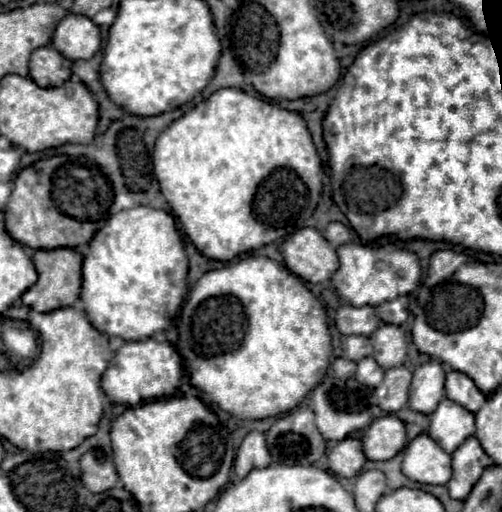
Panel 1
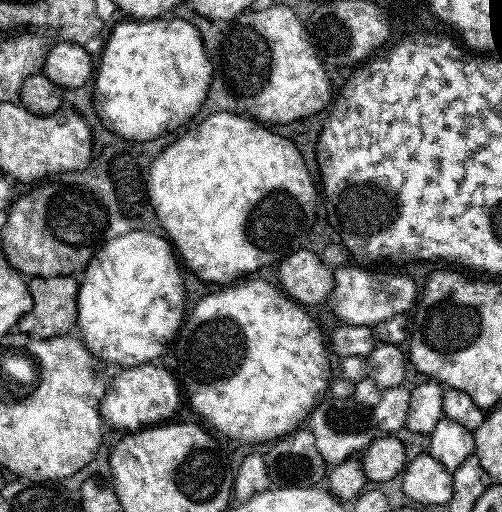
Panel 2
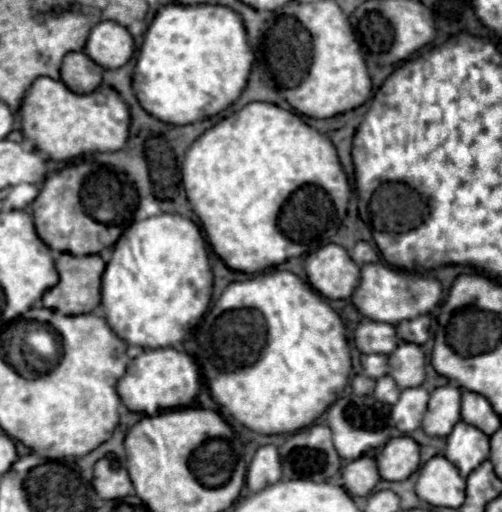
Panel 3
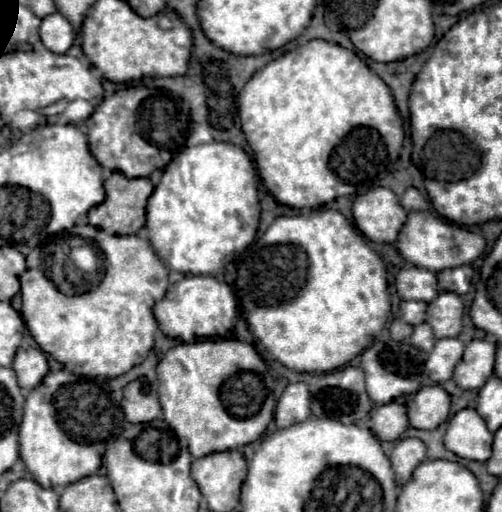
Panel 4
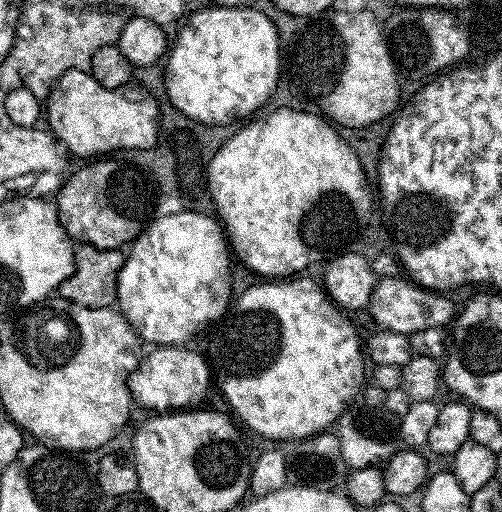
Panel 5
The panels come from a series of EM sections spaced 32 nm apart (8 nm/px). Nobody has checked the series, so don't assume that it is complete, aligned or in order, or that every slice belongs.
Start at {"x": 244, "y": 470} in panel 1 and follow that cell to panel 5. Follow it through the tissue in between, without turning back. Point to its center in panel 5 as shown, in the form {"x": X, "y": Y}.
{"x": 270, "y": 469}

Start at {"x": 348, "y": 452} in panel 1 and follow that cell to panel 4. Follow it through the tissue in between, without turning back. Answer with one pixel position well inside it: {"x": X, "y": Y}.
{"x": 388, "y": 422}

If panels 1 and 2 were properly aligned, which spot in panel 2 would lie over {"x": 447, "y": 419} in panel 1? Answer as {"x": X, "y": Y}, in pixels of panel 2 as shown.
{"x": 446, "y": 438}

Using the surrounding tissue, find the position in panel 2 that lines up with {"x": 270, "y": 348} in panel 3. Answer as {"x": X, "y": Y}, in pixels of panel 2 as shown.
{"x": 248, "y": 358}

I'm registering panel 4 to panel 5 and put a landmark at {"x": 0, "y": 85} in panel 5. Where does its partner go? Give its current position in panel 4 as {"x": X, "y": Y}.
{"x": 33, "y": 10}

